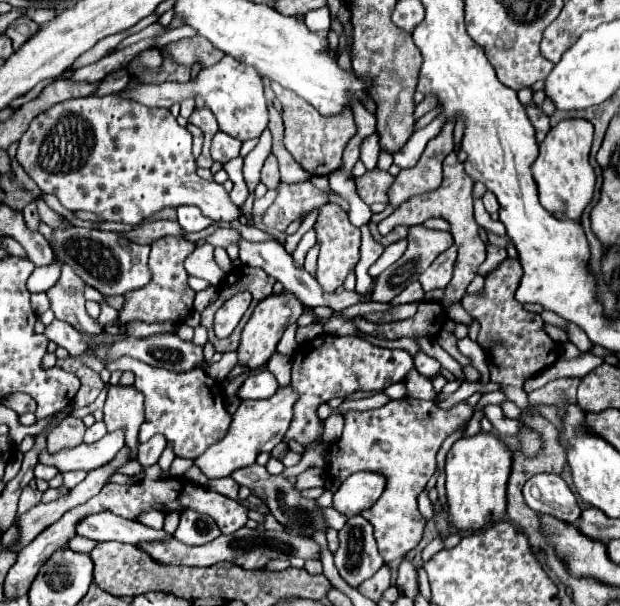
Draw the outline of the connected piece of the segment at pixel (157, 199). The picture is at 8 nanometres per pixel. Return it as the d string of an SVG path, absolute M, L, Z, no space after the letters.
M118 91L102 97L90 95L52 105L30 123L28 131L20 139L16 159L36 181L36 185L44 193L56 195L66 209L90 211L104 221L140 225L164 207L180 205L196 205L212 221L238 219L238 207L230 201L224 187L196 175L196 163L190 149L190 131L180 127L168 109L150 109L142 103L122 97Z

